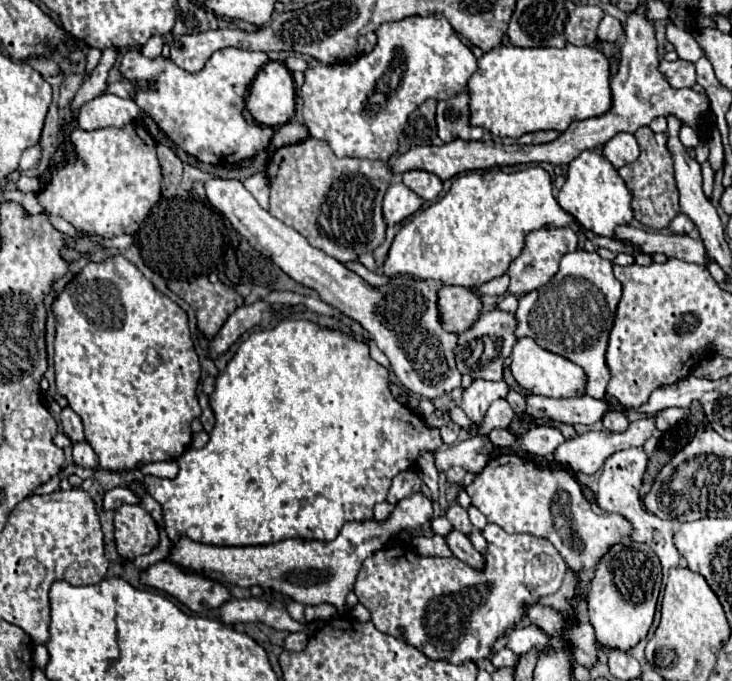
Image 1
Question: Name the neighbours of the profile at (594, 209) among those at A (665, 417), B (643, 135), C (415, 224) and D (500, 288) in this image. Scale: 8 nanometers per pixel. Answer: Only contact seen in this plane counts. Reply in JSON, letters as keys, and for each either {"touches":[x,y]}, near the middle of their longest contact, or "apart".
{"A":"apart","B":{"touches":[628,191]},"C":{"touches":[562,208]},"D":"apart"}

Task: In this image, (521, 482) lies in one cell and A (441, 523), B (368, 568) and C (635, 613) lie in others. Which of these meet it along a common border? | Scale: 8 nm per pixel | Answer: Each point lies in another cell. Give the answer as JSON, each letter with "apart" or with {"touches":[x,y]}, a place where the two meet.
{"A":"apart","B":{"touches":[535,536]},"C":{"touches":[609,549]}}

